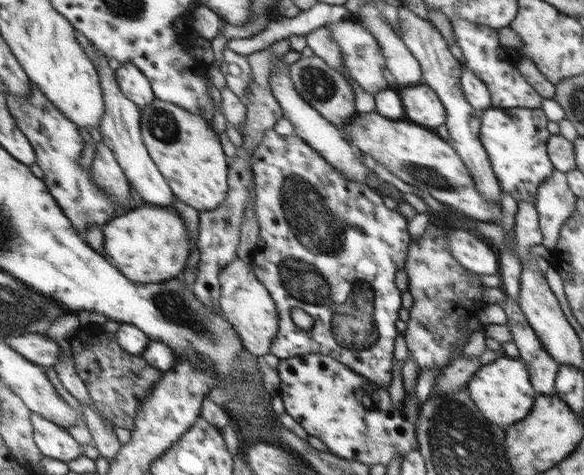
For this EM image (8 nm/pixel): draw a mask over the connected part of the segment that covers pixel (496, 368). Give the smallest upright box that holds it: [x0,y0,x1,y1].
[465,355,537,428]

